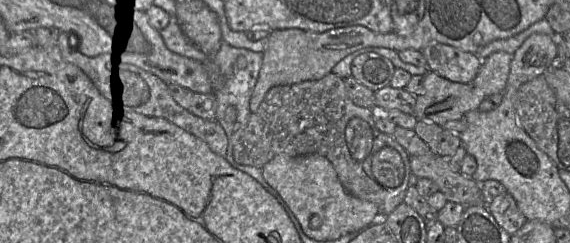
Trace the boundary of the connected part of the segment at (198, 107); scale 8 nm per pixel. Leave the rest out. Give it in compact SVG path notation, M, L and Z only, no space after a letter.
M167 84L174 100L192 114L206 120L215 120L217 100L214 93L196 93L177 84Z

